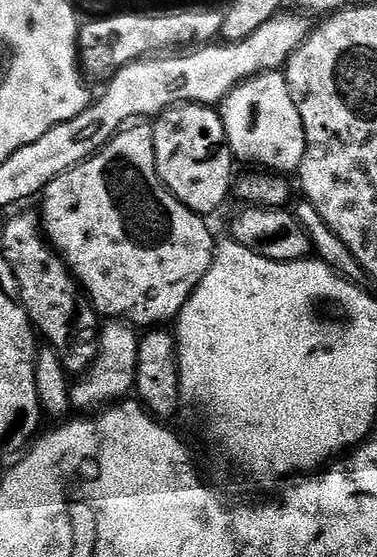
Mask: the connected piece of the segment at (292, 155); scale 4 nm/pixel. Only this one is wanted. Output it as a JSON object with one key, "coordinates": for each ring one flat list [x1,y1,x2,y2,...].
{"coordinates":[[283,71,262,72,243,80,226,97,218,108,228,144,237,161,260,164,261,169,276,174,295,173,300,167,306,150,306,130,302,126,302,114,294,106,294,98,288,89,288,77]]}

